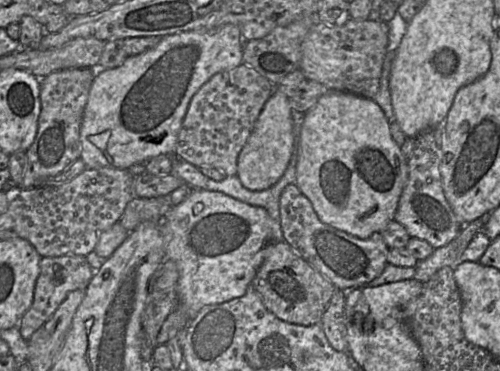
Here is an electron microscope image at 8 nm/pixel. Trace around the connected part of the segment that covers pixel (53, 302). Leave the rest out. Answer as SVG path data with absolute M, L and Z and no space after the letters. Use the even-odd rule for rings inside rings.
M85 256L41 257L39 261L39 275L35 282L32 303L21 317L17 326L22 338L26 341L30 339L32 334L51 318L70 292L77 289L85 290L93 273L94 270L88 264Z

